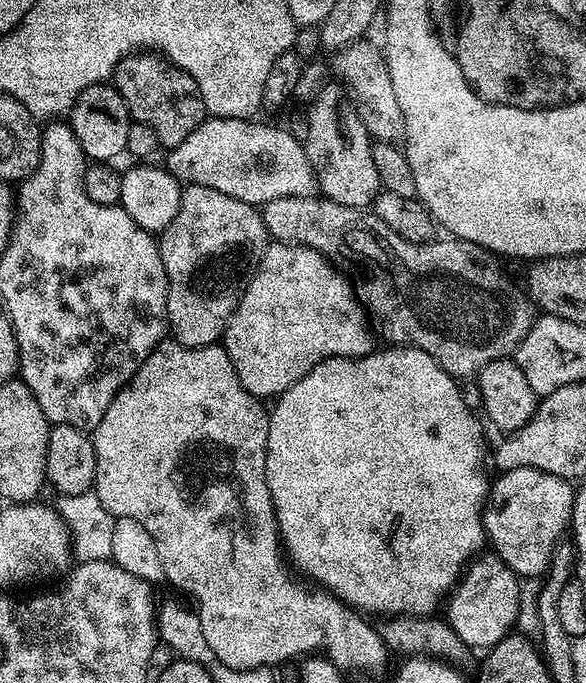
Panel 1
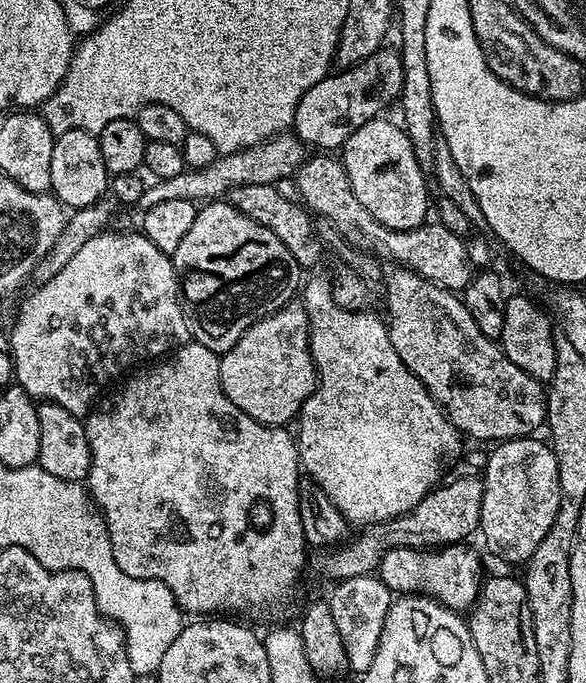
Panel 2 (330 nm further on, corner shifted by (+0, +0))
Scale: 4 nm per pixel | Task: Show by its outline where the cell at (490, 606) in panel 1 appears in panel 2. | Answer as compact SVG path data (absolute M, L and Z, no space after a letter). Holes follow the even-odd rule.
M467 543L449 544L435 550L394 548L380 557L378 575L393 594L431 596L452 612L467 613L480 592L480 560Z

